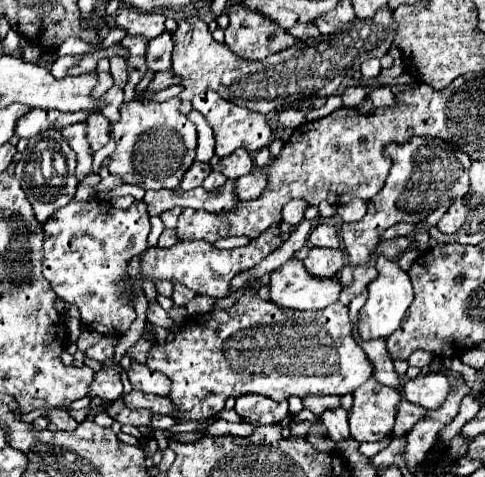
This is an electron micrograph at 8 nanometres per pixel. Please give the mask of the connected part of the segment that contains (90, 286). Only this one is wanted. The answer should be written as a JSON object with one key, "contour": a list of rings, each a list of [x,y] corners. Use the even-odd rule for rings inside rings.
{"contour":[[[91,198],[89,202],[69,202],[65,210],[57,210],[49,222],[43,224],[43,276],[49,280],[53,292],[81,312],[83,324],[89,322],[93,330],[103,336],[123,334],[135,320],[133,304],[123,294],[125,268],[131,256],[147,248],[151,224],[145,202],[137,202],[127,210],[119,210],[109,202]]]}

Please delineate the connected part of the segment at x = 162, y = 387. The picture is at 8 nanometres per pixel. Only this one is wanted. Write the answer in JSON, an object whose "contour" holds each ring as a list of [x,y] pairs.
{"contour":[[[137,362],[131,364],[129,380],[131,380],[133,388],[149,392],[149,394],[169,396],[169,390],[171,390],[171,382],[169,382],[169,378],[165,374],[151,372],[145,364],[137,364]]]}

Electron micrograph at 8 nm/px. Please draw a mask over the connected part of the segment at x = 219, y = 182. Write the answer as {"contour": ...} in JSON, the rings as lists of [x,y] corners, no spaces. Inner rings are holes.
{"contour":[[[211,172],[211,174],[205,178],[203,188],[205,188],[207,192],[215,192],[215,190],[219,190],[225,182],[227,182],[227,178],[225,178],[221,172]]]}

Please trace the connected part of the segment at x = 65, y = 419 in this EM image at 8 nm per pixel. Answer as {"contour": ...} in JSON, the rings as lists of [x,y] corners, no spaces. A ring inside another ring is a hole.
{"contour":[[[45,410],[43,416],[55,424],[59,430],[75,430],[77,428],[77,422],[69,416],[67,410]]]}

